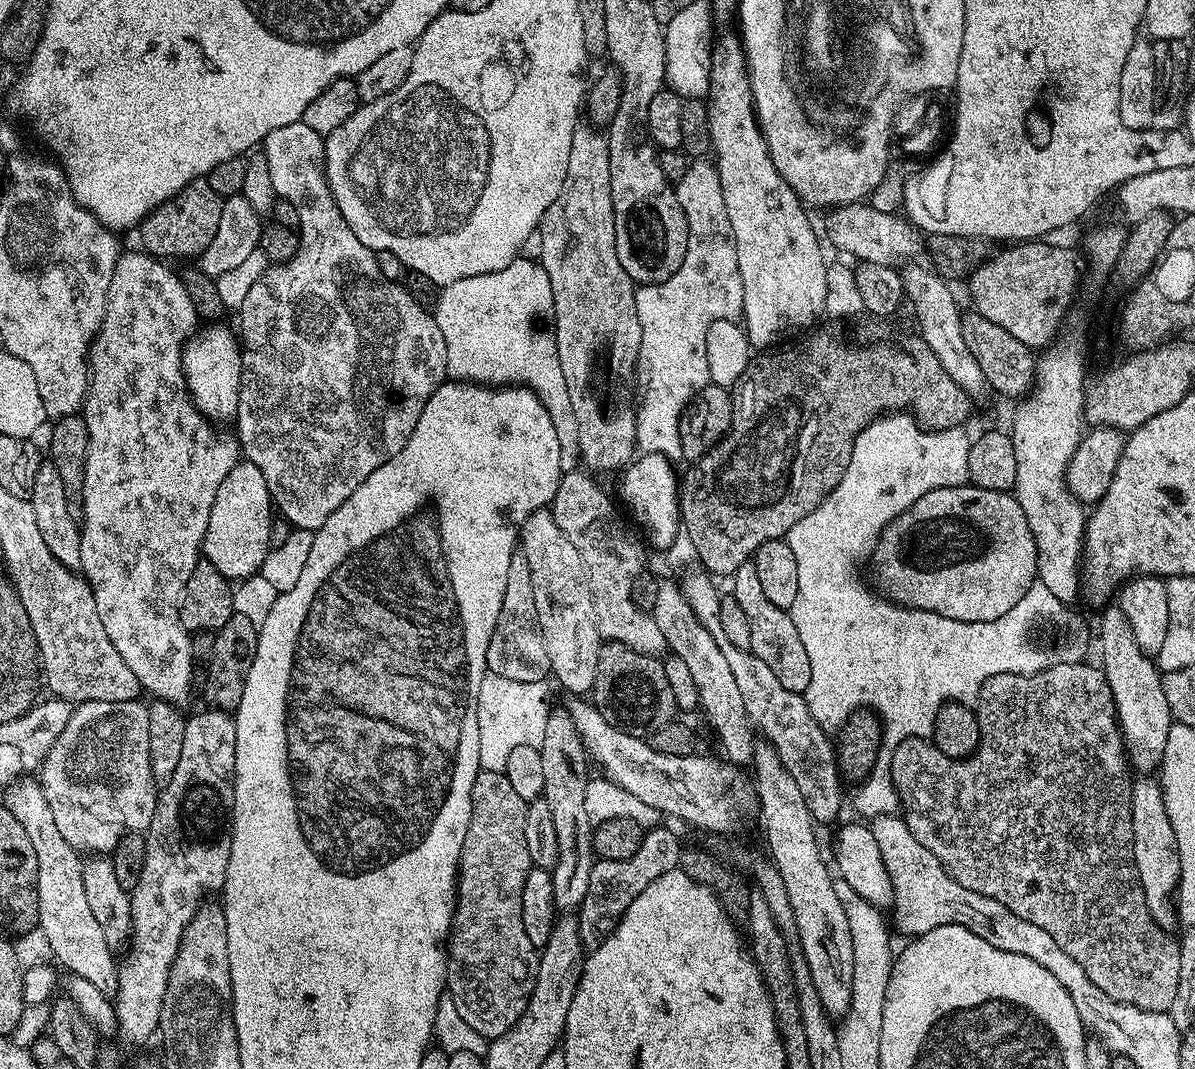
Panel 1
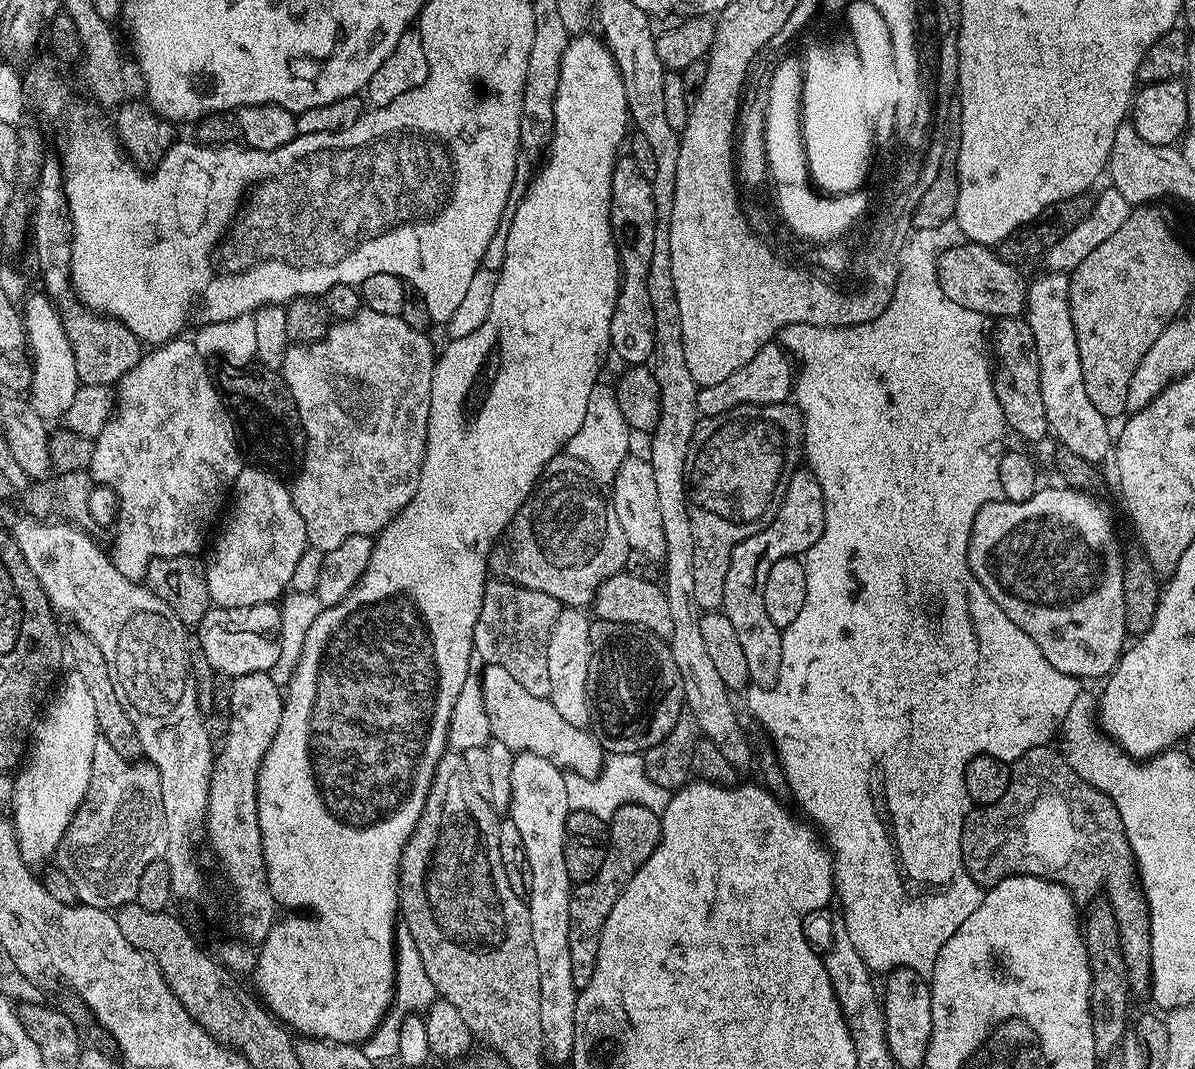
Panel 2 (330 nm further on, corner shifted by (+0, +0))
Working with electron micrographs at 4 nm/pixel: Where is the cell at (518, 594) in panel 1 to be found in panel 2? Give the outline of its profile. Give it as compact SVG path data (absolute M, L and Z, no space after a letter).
M489 579L484 586L484 597L474 626L472 647L485 665L502 666L525 690L543 700L550 694L550 666L546 663L546 646L550 630L562 606L542 590L530 590L508 580Z

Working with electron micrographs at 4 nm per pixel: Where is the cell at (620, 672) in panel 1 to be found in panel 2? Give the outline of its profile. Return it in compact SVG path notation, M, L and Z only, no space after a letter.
M596 618L590 623L590 642L592 643L590 673L594 677L594 691L590 696L592 705L590 728L596 741L604 747L605 753L613 756L643 754L650 746L658 746L658 742L662 742L662 738L666 738L666 734L674 730L674 722L678 722L678 718L686 710L682 674L674 663L669 641L661 640L659 636L633 624Z

